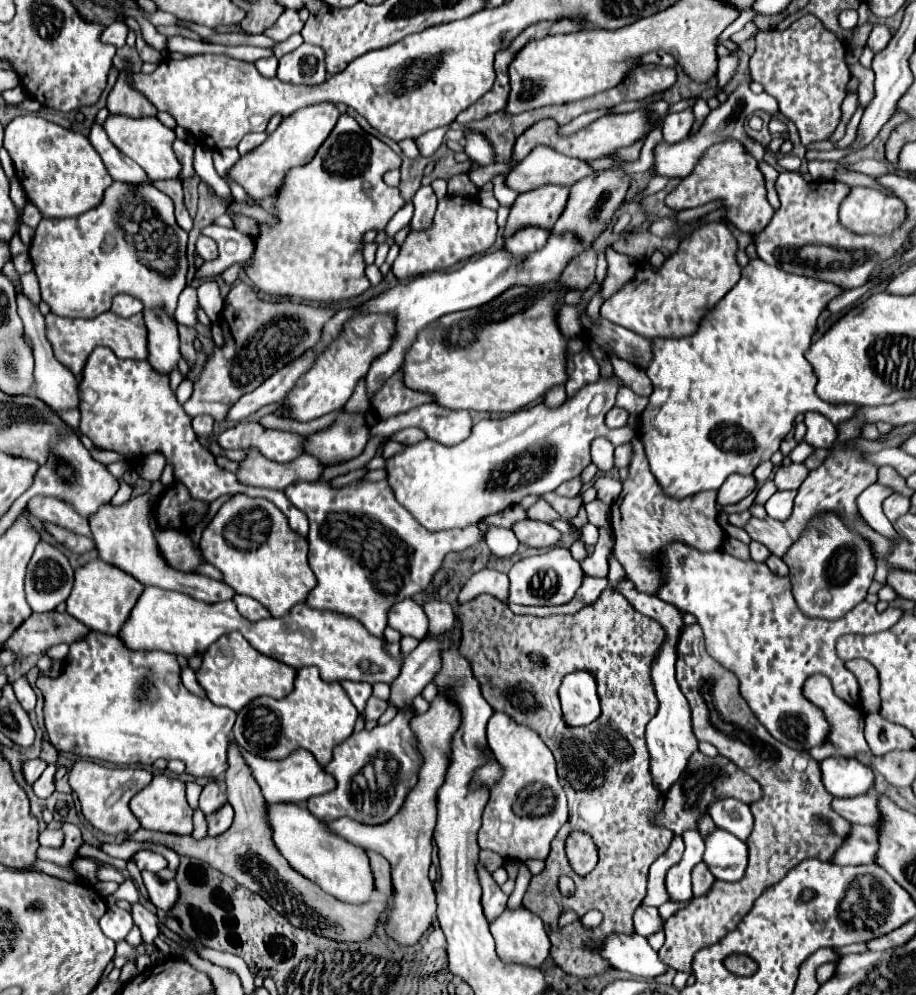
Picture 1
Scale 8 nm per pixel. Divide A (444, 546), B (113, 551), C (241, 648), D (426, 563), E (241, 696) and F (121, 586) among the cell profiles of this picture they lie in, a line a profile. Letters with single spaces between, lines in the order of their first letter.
A D
B
C E
F

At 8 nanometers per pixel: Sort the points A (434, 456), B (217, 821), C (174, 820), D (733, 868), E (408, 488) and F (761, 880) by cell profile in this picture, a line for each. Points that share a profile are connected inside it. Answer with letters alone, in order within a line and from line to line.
A E
B
C
D
F

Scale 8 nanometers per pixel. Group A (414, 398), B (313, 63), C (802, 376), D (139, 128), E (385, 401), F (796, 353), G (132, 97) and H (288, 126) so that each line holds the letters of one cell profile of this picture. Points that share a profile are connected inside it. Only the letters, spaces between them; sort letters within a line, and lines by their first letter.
A E
B
C F
D
G
H

